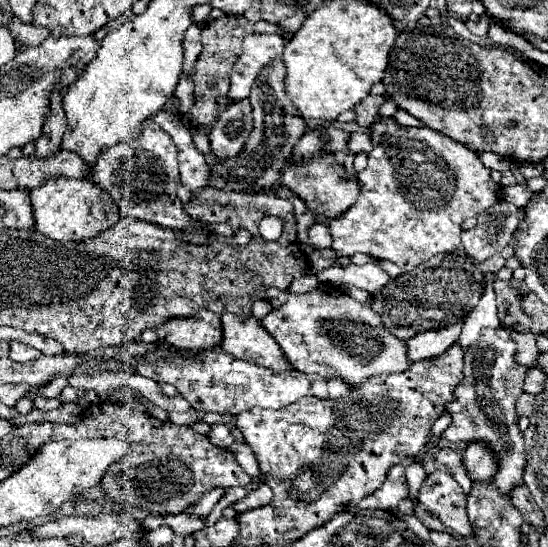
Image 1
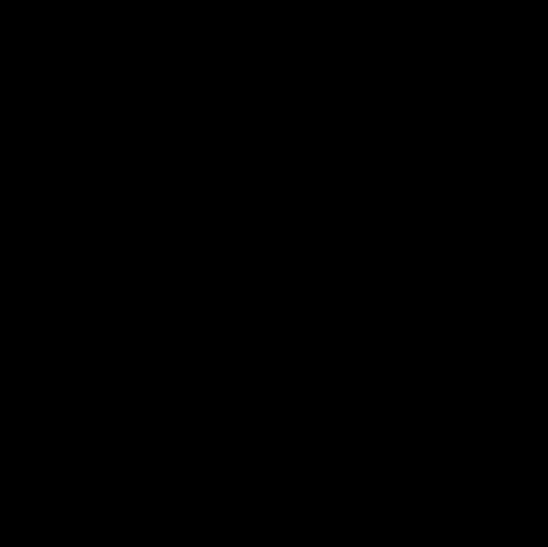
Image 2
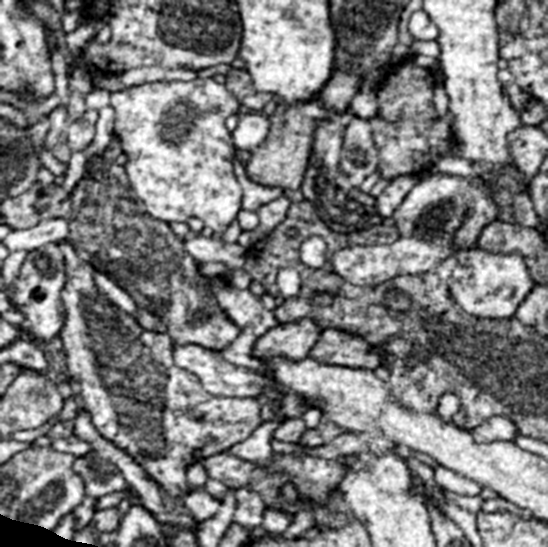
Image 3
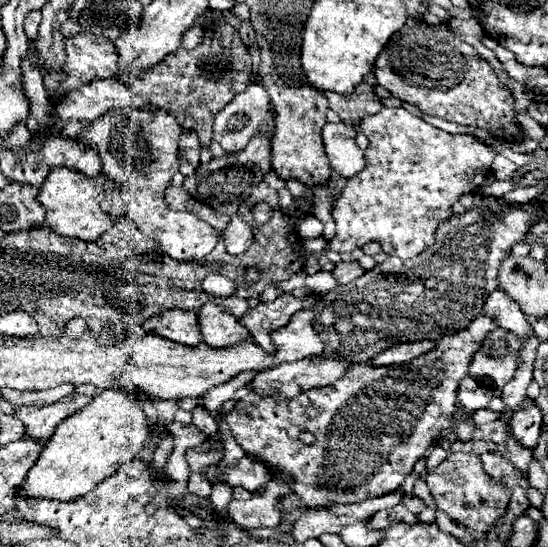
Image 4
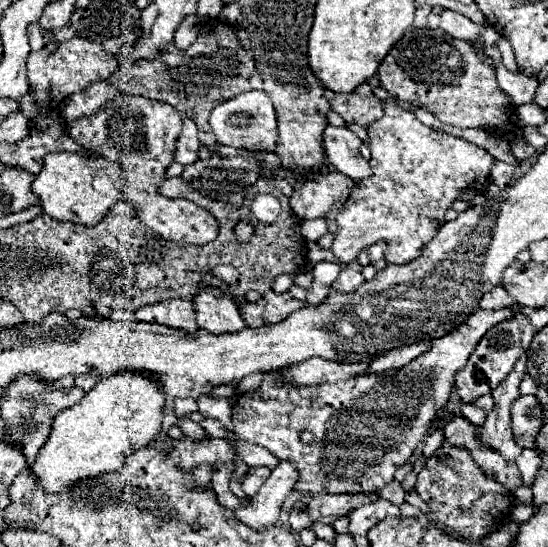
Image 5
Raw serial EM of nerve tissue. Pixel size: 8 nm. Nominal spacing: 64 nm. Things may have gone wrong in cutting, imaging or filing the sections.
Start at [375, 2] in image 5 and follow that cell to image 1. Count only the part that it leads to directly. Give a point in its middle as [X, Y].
[344, 48]

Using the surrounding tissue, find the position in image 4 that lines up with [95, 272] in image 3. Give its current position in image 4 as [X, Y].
[442, 338]

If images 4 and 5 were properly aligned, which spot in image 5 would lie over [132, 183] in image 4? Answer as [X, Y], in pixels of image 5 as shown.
[132, 174]

